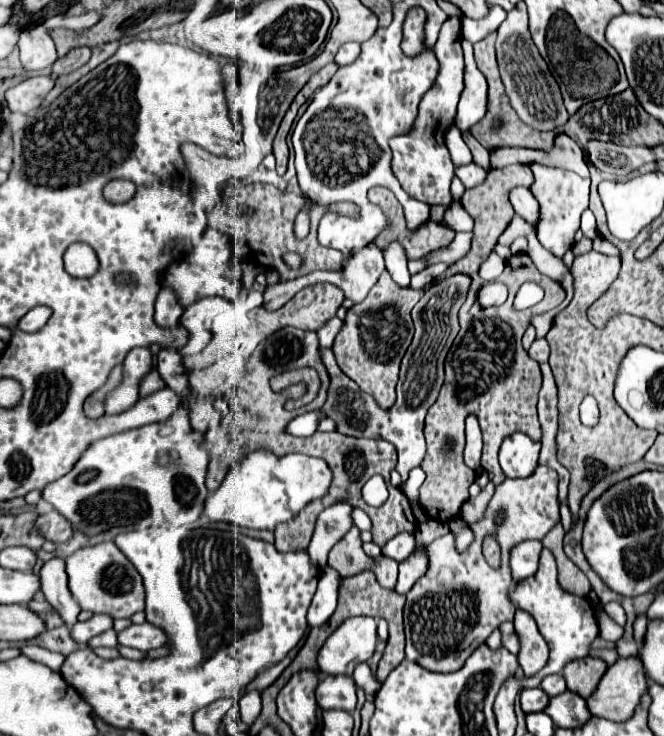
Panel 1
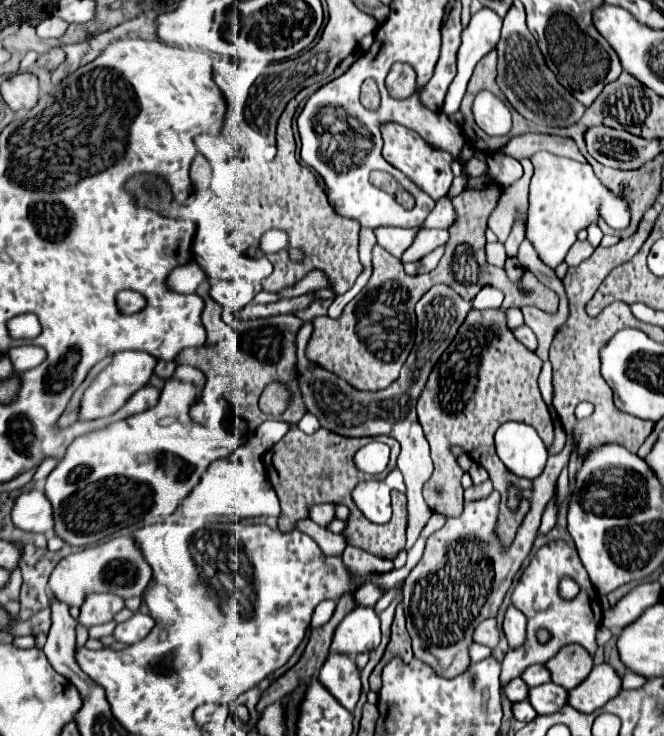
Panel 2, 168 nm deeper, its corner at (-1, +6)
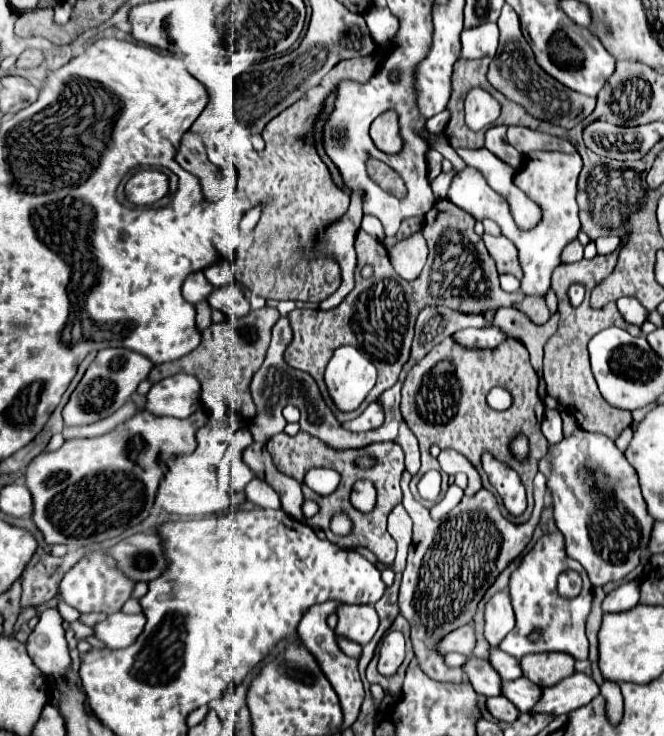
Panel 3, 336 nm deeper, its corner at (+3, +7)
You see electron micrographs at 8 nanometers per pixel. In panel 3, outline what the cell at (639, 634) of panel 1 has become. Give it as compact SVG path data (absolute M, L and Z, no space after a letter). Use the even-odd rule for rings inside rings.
M628 581L614 589L612 593L606 595L602 601L602 611L604 613L622 613L630 611L640 603L640 585L642 581Z

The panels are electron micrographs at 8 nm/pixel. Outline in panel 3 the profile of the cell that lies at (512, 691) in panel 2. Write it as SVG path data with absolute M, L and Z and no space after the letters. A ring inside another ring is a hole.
M470 657L464 669L468 673L468 679L472 679L472 687L476 689L476 693L486 697L502 695L502 677L492 667L490 661L480 661L476 657Z

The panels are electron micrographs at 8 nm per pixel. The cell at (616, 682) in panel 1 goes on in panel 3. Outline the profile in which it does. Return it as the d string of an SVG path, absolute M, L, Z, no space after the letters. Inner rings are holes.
M574 673L572 677L560 681L558 685L544 689L542 699L536 703L536 709L532 709L532 713L566 715L578 707L588 705L598 693L600 687L590 675Z

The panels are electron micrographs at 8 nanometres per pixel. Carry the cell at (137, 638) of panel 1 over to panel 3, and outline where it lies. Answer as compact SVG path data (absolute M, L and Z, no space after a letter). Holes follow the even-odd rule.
M118 611L114 615L108 615L106 621L98 623L94 627L94 635L110 649L124 649L136 641L136 637L144 631L144 625L146 617L142 613L126 615Z

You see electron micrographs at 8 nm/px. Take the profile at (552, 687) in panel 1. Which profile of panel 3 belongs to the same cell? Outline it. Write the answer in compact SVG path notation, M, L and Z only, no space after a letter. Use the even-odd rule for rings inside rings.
M498 647L490 649L490 661L496 665L496 671L500 671L500 677L504 677L504 681L514 681L524 675L520 661L508 653L502 653Z

